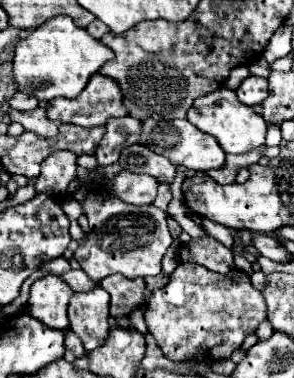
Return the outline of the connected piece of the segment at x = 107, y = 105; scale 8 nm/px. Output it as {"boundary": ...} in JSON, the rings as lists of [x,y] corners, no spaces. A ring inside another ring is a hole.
{"boundary":[[[94,74],[86,88],[76,98],[54,98],[48,104],[50,120],[98,120],[98,124],[90,122],[68,122],[80,124],[84,128],[104,126],[110,118],[128,116],[126,106],[122,104],[122,90],[116,80],[110,80],[102,74]]]}

